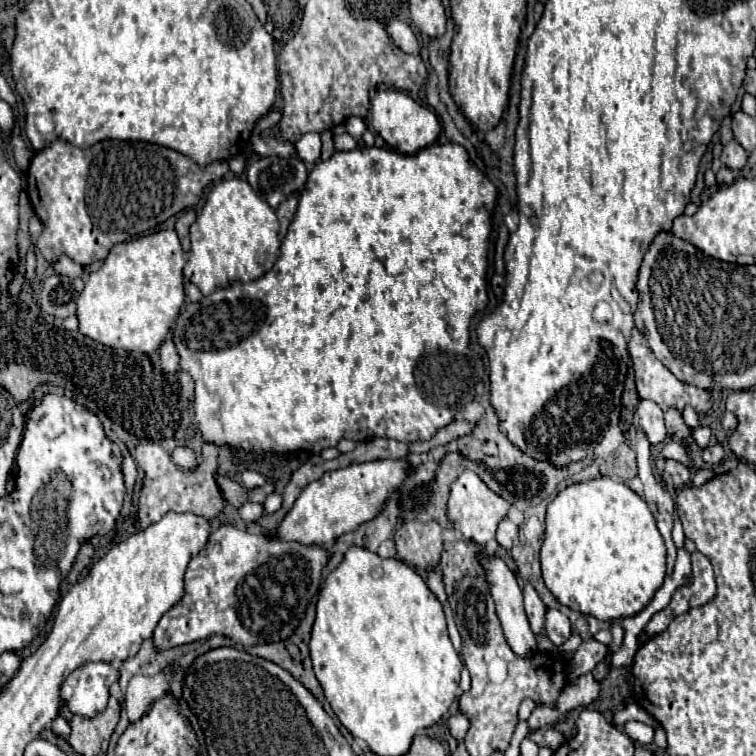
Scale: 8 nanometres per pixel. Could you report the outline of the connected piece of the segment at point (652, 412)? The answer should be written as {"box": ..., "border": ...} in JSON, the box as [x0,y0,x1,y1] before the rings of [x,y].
{"box":[634,400,666,444],"border":[[[640,400],[640,404],[636,406],[634,426],[646,434],[650,444],[660,444],[666,438],[664,412],[658,404],[654,404],[650,400]]]}

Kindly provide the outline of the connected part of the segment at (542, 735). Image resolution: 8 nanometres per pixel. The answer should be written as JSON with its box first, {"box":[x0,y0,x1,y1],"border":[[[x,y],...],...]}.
{"box":[528,728,564,752],"border":[[[554,728],[536,730],[536,732],[532,732],[528,738],[532,738],[538,746],[546,746],[546,748],[550,748],[552,752],[554,752],[554,750],[558,750],[558,748],[560,748],[560,744],[564,742],[564,736],[562,736],[558,730],[554,730]]]}

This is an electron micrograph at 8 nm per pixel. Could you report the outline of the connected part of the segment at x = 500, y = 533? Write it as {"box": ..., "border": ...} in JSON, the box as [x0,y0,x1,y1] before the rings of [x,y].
{"box":[496,518,518,550],"border":[[[504,518],[500,524],[498,524],[498,530],[496,530],[496,540],[502,548],[510,550],[514,544],[518,544],[518,526],[512,524],[508,518]]]}

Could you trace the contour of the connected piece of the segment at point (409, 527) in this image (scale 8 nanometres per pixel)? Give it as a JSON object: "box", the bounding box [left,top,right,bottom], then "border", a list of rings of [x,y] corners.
{"box":[394,520,442,572],"border":[[[418,520],[404,522],[394,532],[398,558],[424,572],[436,570],[442,554],[442,530],[438,522],[422,524]]]}

